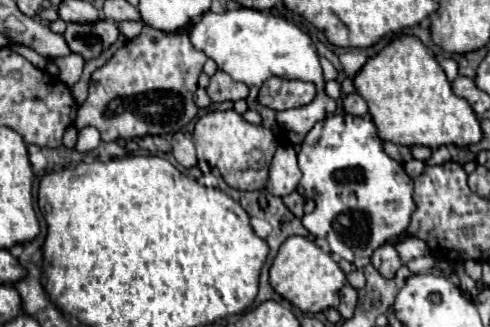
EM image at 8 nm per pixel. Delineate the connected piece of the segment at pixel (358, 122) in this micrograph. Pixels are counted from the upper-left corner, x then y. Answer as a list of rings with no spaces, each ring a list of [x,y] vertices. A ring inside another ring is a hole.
[[[332,115],[332,117],[324,119],[324,121],[316,123],[316,127],[306,135],[306,139],[304,139],[304,143],[302,143],[302,151],[298,153],[298,165],[300,165],[300,171],[302,171],[302,179],[300,179],[300,183],[298,183],[298,191],[300,191],[300,195],[310,197],[310,199],[316,201],[316,209],[314,209],[312,213],[304,215],[304,217],[302,217],[302,223],[304,223],[304,227],[306,227],[314,237],[324,237],[324,239],[328,239],[328,245],[330,245],[330,251],[332,251],[332,253],[340,255],[342,259],[346,259],[346,261],[354,263],[358,269],[362,269],[362,267],[366,267],[366,265],[370,263],[370,257],[372,257],[372,253],[374,253],[378,247],[382,247],[384,243],[390,243],[390,241],[394,241],[398,235],[406,233],[406,229],[408,229],[408,225],[410,225],[410,217],[412,217],[412,213],[414,213],[414,209],[416,209],[416,205],[412,199],[413,179],[410,179],[410,177],[406,175],[402,163],[390,159],[390,157],[384,153],[382,141],[380,141],[380,137],[378,137],[378,133],[376,133],[376,127],[374,127],[374,123],[372,123],[370,117],[366,117],[366,115],[364,115],[364,117]]]

